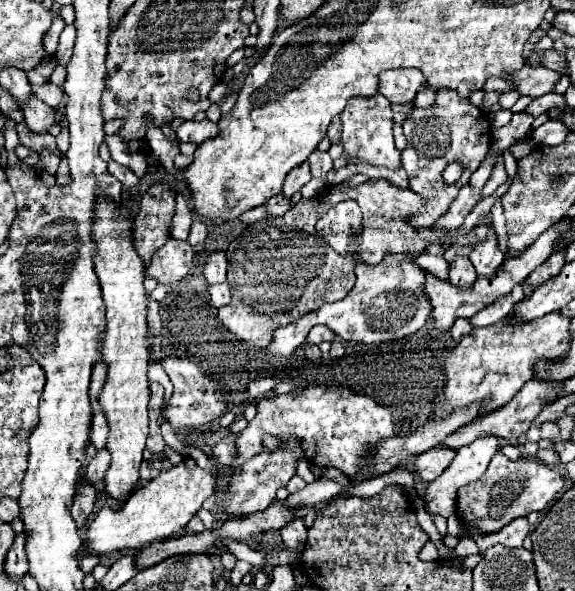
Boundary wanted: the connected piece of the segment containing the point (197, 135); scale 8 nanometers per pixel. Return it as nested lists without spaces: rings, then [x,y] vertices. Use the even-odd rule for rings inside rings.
[[[204,119],[204,121],[184,121],[178,127],[178,141],[192,141],[196,145],[202,145],[206,139],[212,139],[218,135],[218,125]]]

